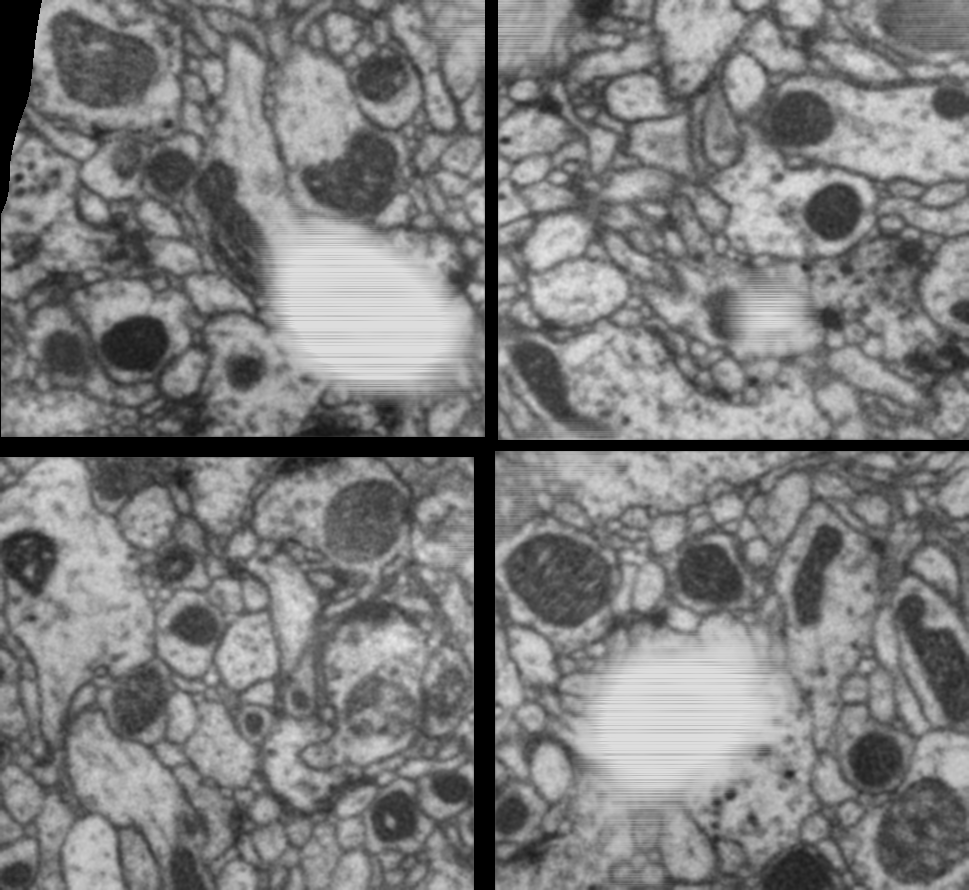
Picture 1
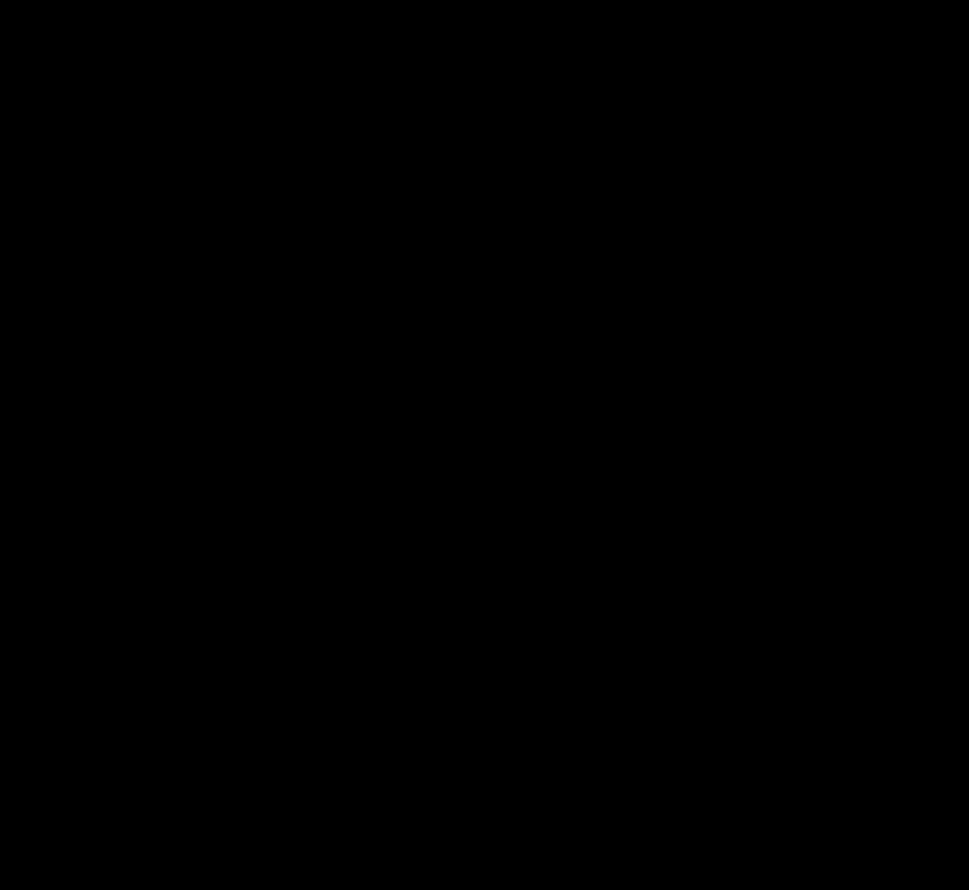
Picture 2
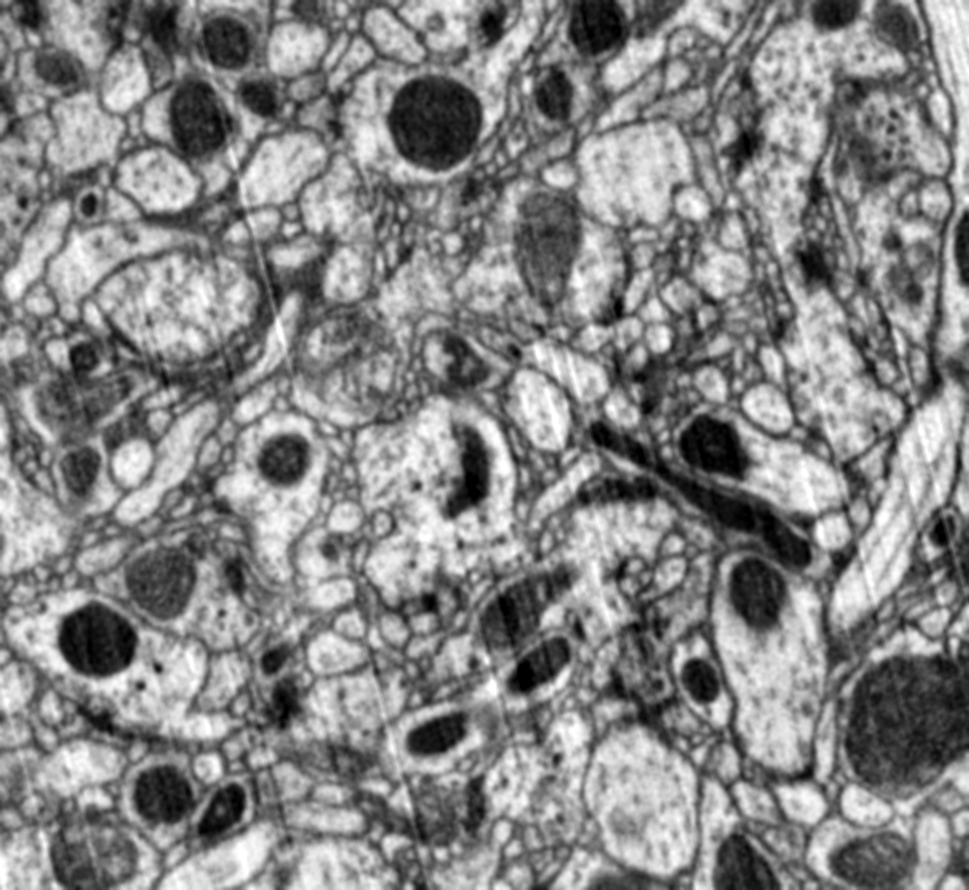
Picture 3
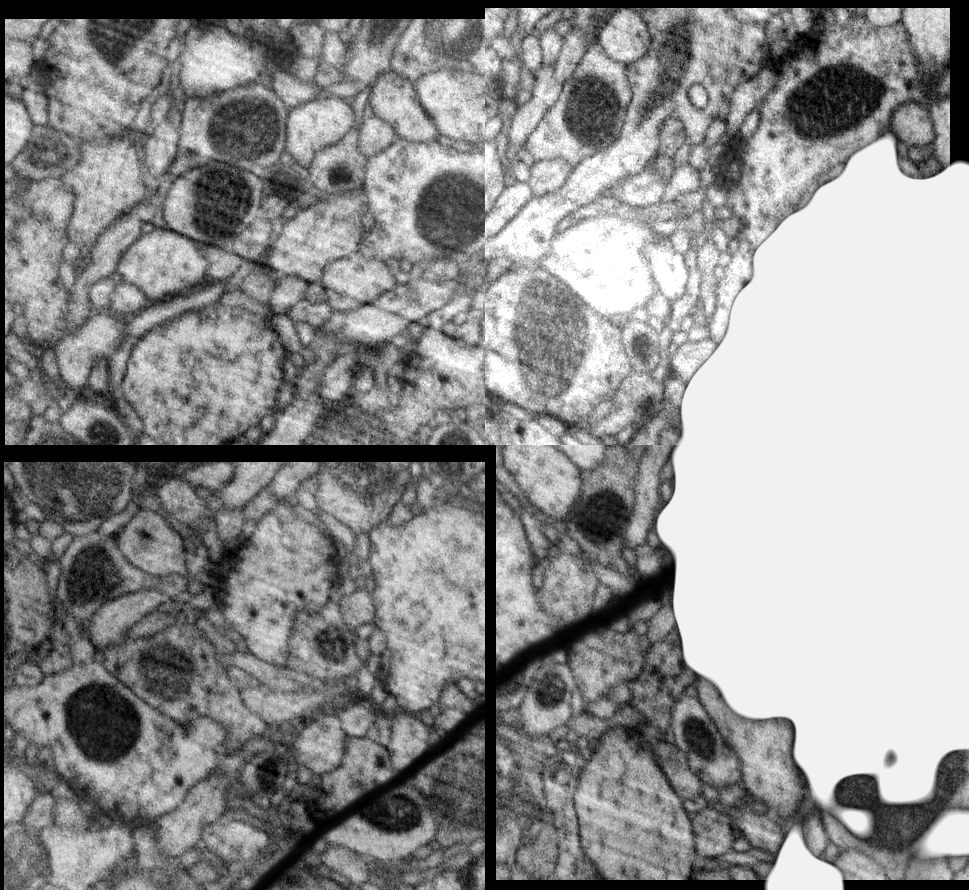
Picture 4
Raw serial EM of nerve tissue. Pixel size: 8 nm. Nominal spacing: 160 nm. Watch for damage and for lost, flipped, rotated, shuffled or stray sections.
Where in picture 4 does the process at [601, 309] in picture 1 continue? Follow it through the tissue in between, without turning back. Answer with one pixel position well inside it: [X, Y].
[548, 480]

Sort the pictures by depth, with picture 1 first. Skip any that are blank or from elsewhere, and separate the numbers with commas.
1, 3, 4

